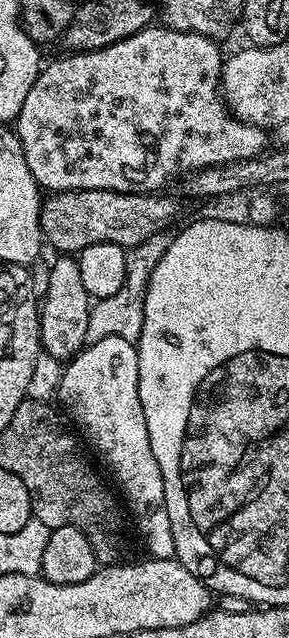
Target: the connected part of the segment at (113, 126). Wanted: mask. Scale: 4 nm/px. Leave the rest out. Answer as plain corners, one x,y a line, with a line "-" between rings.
151,26
132,34
132,38
124,38
107,48
98,48
95,52
70,52
50,65
43,67
38,73
32,90
28,90
28,98
24,98
24,106
20,106
20,114
16,121
18,140
24,150
24,162
28,162
28,170
32,170
32,178
39,189
47,193
79,192
80,190
112,190
113,192
141,192
154,194
169,182
173,176
199,172
206,167
220,167
223,164
236,163
261,157
267,151
267,133
256,125
246,124
231,115
229,108
220,95
224,53
215,41
209,40
195,32
181,32
165,26

